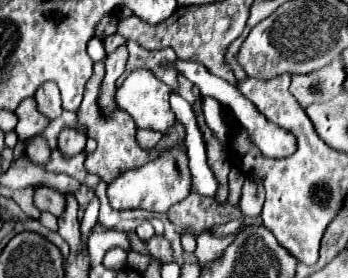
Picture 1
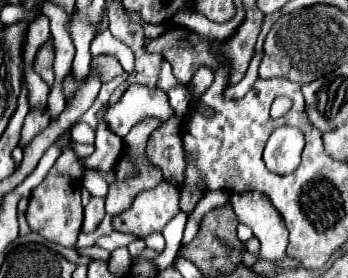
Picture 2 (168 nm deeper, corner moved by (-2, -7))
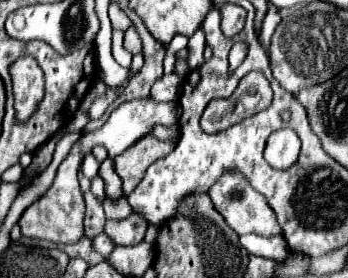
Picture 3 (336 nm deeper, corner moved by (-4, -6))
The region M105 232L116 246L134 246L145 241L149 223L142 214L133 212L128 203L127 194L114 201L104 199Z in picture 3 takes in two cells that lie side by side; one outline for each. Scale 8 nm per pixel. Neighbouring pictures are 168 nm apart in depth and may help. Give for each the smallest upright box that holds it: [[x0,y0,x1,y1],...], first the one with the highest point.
[[103,194,133,219],[103,211,148,246]]

